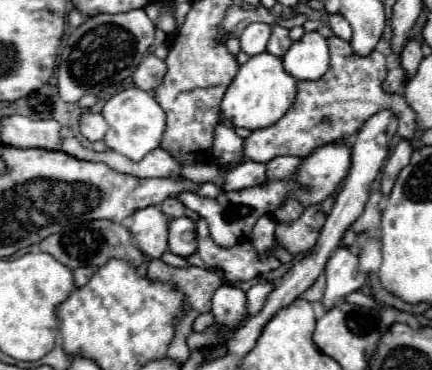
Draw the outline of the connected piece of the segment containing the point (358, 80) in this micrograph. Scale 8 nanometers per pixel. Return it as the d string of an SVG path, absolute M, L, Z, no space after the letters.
M339 37L327 39L331 53L329 71L317 81L299 81L293 107L273 125L253 131L243 143L243 159L267 163L281 155L307 157L317 147L329 143L351 143L361 125L377 111L389 109L399 119L399 135L411 139L415 135L415 111L405 103L403 95L385 93L383 81L387 77L385 55L371 51L369 55L357 55L351 45Z

